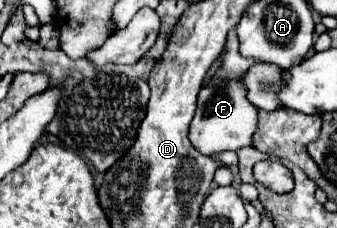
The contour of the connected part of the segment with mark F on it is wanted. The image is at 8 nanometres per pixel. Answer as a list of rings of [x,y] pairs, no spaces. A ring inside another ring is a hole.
[[[233,27],[227,35],[227,43],[225,43],[225,51],[223,51],[223,67],[215,73],[211,83],[201,89],[199,101],[197,101],[197,113],[191,121],[189,141],[195,145],[195,149],[199,153],[215,155],[215,153],[223,153],[223,151],[237,151],[241,147],[251,145],[251,137],[257,127],[257,107],[253,107],[247,101],[241,77],[243,77],[243,71],[247,71],[247,67],[251,67],[255,63],[259,63],[259,61],[243,59],[239,55],[237,31]]]

